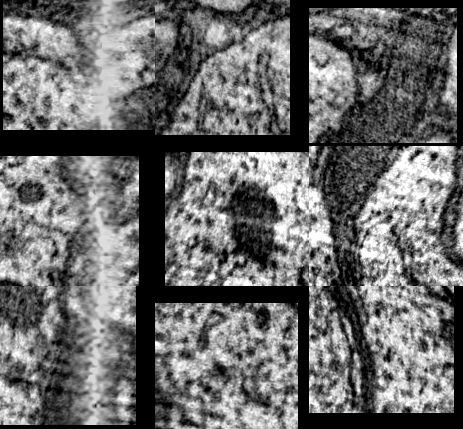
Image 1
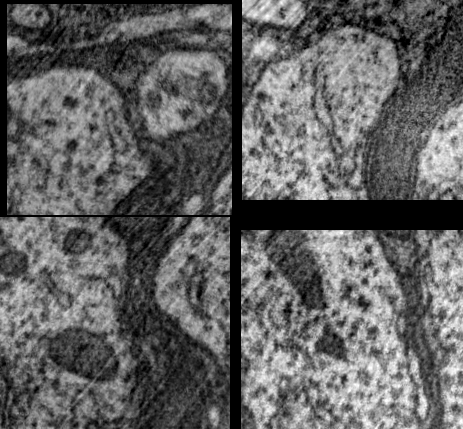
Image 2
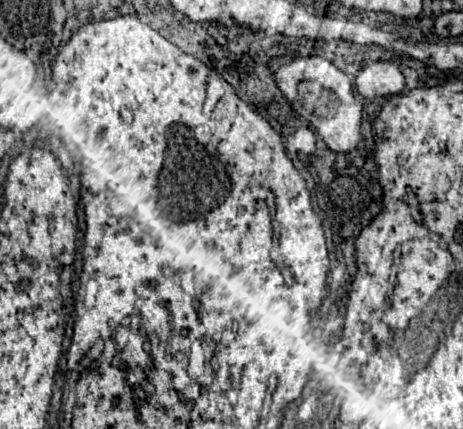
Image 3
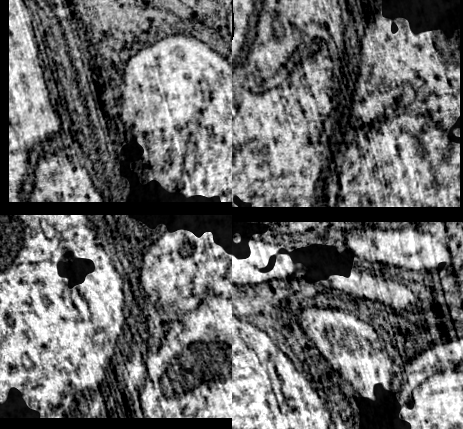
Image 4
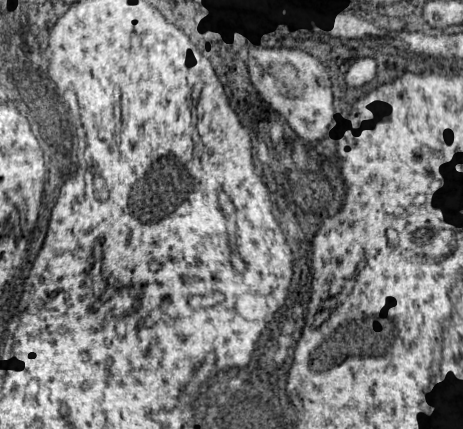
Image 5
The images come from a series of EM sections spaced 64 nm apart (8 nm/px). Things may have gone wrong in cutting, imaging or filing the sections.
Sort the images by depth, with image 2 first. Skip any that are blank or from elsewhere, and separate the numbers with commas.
2, 1, 4, 5, 3

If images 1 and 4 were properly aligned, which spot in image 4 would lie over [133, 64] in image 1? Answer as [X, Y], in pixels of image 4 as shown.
[351, 357]

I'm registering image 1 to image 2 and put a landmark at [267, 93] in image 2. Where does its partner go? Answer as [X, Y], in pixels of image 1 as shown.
[215, 75]

